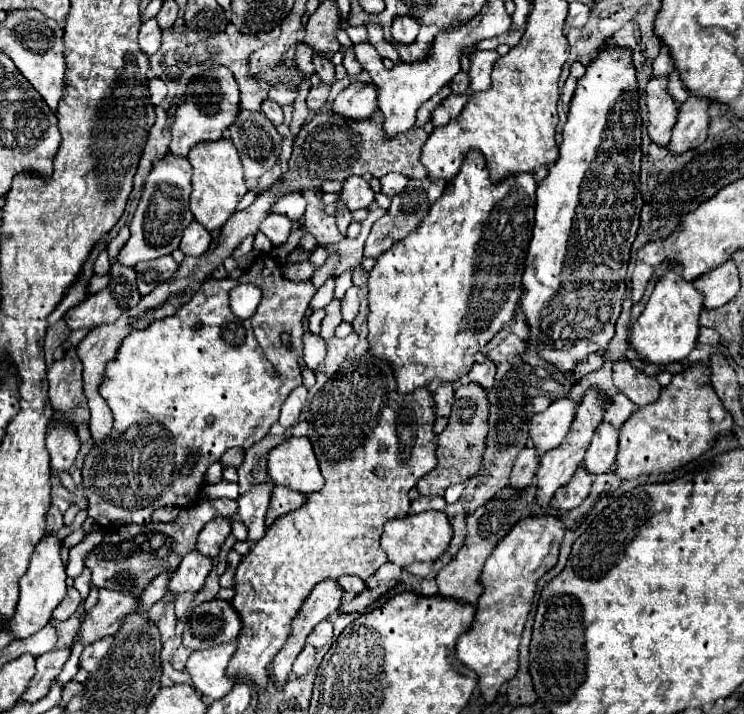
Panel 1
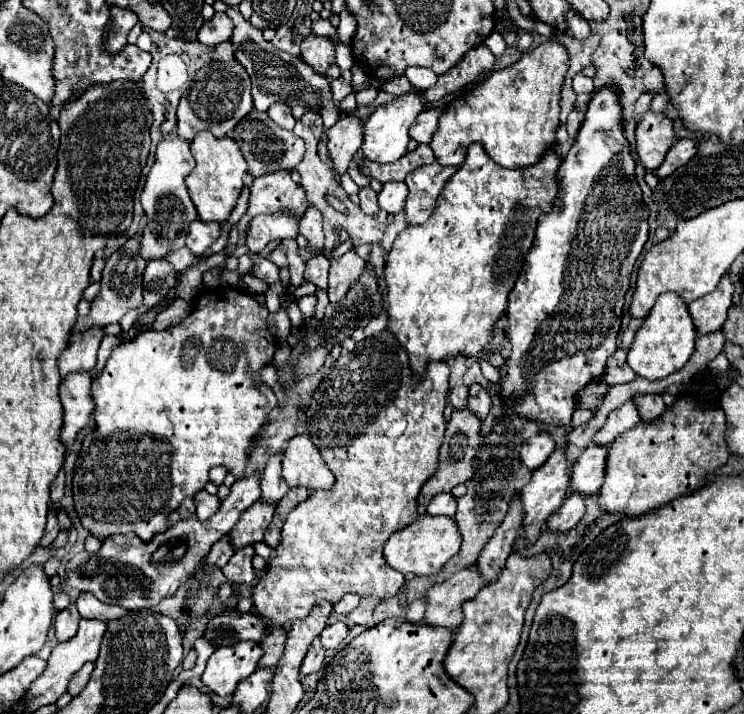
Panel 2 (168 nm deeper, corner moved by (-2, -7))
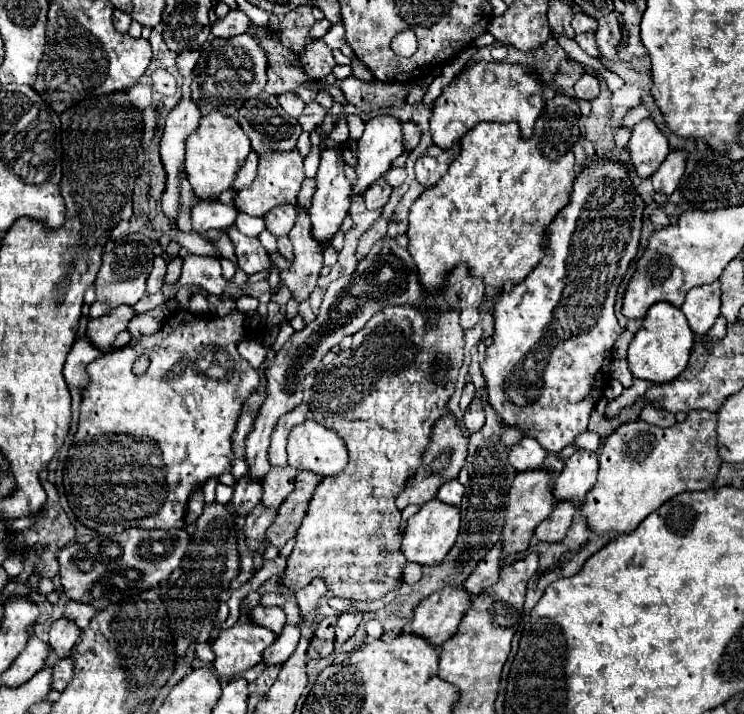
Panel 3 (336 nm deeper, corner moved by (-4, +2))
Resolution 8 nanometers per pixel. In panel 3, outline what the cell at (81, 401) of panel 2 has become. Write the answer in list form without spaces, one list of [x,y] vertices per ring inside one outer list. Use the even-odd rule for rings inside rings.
[[[86,336],[78,338],[66,358],[66,364],[64,364],[66,382],[72,386],[78,386],[78,388],[84,388],[88,384],[86,366],[100,356],[102,356],[102,352]]]

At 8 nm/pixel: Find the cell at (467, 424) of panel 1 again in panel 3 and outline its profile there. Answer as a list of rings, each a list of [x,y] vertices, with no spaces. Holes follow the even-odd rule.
[[[446,414],[442,416],[434,428],[432,428],[432,434],[430,434],[430,444],[422,456],[422,464],[416,468],[414,476],[408,480],[406,488],[398,494],[396,498],[396,508],[398,510],[404,510],[408,504],[416,504],[416,506],[422,506],[424,502],[432,500],[438,492],[438,488],[446,482],[446,480],[454,480],[458,478],[458,472],[460,468],[464,466],[466,462],[466,456],[468,456],[468,438],[460,432],[460,428],[456,426],[456,418]]]

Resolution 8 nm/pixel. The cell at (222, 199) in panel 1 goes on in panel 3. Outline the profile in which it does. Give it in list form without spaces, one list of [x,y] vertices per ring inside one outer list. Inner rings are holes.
[[[210,112],[202,116],[200,126],[186,140],[186,174],[200,200],[218,198],[222,192],[232,188],[238,166],[250,154],[250,138],[244,134],[240,124],[222,112]]]

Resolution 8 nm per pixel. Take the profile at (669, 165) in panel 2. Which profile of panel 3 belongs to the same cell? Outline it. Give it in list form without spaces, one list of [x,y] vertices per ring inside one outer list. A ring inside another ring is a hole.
[[[672,150],[668,154],[668,158],[660,166],[660,170],[650,178],[654,184],[654,192],[662,192],[662,194],[670,196],[678,188],[678,182],[684,176],[686,156],[688,156],[686,152],[678,152],[678,150]]]

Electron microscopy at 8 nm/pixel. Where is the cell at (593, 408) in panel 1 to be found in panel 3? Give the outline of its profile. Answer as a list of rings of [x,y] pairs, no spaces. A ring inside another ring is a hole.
[[[546,470],[516,474],[512,488],[510,488],[510,500],[508,500],[508,508],[506,508],[504,526],[502,526],[502,554],[504,554],[504,558],[510,554],[524,552],[530,546],[530,538],[534,534],[534,528],[542,520],[546,520],[550,516],[550,512],[554,510],[556,500],[554,500],[552,488],[550,488],[550,480],[552,480],[552,474]]]

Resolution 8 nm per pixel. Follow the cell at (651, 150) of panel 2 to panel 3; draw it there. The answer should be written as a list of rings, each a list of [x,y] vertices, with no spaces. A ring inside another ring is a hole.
[[[648,118],[634,126],[630,142],[630,162],[634,164],[634,170],[640,178],[650,178],[664,158],[670,154],[670,146],[666,136],[656,128],[656,124]]]

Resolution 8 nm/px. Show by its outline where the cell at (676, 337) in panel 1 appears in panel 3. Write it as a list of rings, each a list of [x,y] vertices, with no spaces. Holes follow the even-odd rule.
[[[654,304],[646,314],[642,328],[634,334],[628,348],[628,370],[634,378],[648,380],[654,384],[666,384],[676,380],[688,366],[690,348],[694,344],[694,332],[688,326],[686,316],[680,308],[670,304]]]

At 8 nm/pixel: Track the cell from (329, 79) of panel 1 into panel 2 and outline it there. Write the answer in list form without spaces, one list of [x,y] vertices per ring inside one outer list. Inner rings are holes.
[[[338,77],[338,79],[332,79],[332,81],[330,81],[330,89],[332,89],[334,101],[340,103],[340,101],[350,93],[350,83],[344,81],[342,77]]]

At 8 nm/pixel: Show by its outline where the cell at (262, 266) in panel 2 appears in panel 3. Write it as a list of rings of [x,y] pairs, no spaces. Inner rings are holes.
[[[230,226],[226,230],[226,234],[230,236],[230,240],[234,244],[236,264],[242,272],[246,272],[250,276],[250,274],[270,268],[270,258],[258,238],[250,238],[250,236],[242,234],[236,226]]]

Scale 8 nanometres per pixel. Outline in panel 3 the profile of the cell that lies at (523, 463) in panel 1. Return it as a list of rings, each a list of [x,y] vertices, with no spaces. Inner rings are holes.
[[[496,544],[486,558],[474,568],[474,572],[468,576],[468,580],[464,582],[464,590],[470,594],[470,598],[476,598],[476,594],[482,594],[486,588],[490,588],[492,584],[498,582],[500,576],[500,560],[502,560],[502,546]]]

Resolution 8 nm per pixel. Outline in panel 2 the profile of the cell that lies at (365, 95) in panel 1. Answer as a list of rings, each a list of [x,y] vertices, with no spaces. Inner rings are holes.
[[[346,113],[340,117],[340,121],[336,121],[336,125],[326,129],[326,135],[328,153],[334,161],[334,167],[338,173],[344,173],[364,143],[364,119],[354,113]]]

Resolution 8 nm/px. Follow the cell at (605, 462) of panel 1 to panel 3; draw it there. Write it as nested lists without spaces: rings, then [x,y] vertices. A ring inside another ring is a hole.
[[[578,450],[574,452],[560,472],[558,478],[554,478],[554,496],[556,500],[572,500],[572,498],[584,498],[586,492],[592,488],[598,474],[598,456],[590,450]]]

